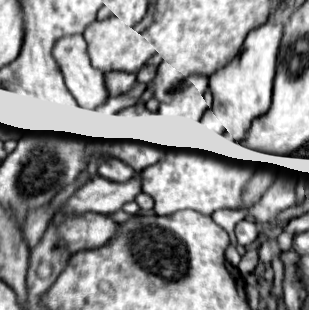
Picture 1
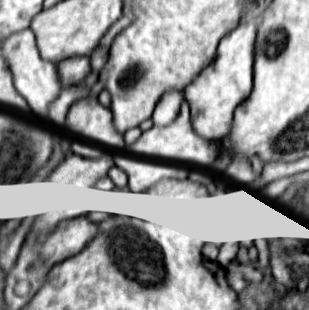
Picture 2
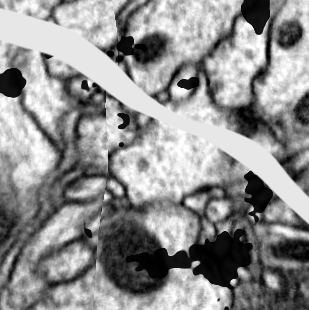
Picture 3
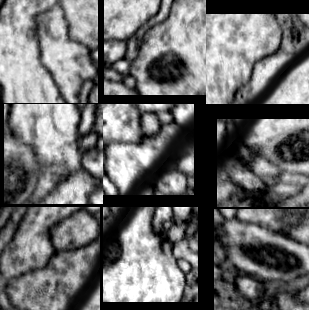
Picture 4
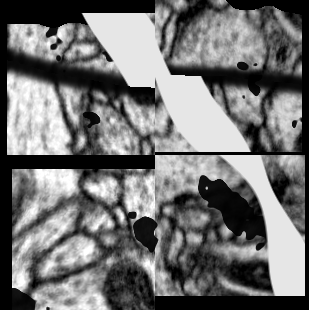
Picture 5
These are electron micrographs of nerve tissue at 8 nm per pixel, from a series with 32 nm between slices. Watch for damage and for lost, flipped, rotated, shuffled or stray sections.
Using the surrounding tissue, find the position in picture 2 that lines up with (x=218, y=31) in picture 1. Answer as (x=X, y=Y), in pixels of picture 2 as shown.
(x=190, y=43)

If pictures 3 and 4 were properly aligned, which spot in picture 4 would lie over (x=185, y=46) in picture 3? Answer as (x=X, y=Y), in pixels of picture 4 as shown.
(x=201, y=69)

